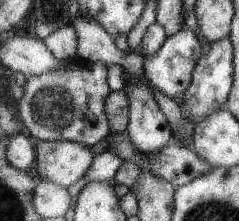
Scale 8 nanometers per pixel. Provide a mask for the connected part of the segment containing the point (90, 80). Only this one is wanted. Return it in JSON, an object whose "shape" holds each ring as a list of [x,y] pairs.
{"shape":[[[79,58],[67,59],[68,66],[49,73],[26,77],[24,93],[18,102],[18,115],[31,133],[33,140],[71,140],[87,147],[97,145],[113,133],[106,112],[106,97],[112,92],[108,82],[108,64],[102,61],[90,62]]]}

